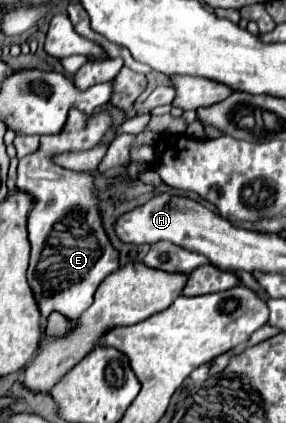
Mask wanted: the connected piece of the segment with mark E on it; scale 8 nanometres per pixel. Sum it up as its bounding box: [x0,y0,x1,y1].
[18,109,120,319]

